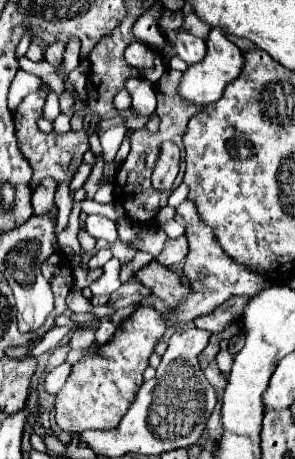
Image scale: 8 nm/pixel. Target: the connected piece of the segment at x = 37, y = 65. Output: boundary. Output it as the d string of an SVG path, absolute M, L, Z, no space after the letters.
M22 57L22 59L20 59L20 65L22 65L22 69L24 69L24 71L28 71L28 73L32 73L32 75L42 77L42 79L44 79L52 89L54 89L54 93L56 93L56 95L62 95L62 93L66 91L64 81L56 75L54 65L50 65L48 61L30 61L28 57Z

